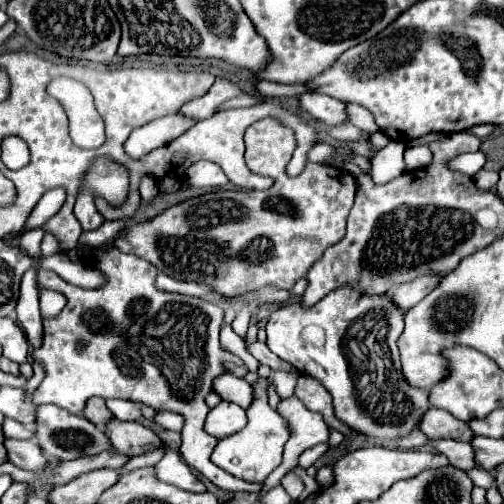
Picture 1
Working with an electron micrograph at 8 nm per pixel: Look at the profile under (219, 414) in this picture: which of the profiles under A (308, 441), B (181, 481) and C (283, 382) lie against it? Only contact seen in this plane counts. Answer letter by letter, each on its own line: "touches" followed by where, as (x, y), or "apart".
A: apart
B: apart
C: apart

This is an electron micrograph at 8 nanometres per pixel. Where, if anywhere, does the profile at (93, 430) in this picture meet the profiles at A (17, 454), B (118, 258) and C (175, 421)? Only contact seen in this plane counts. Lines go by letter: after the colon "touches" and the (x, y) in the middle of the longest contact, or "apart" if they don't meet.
A: touches (41, 448)
B: touches (61, 408)
C: apart

